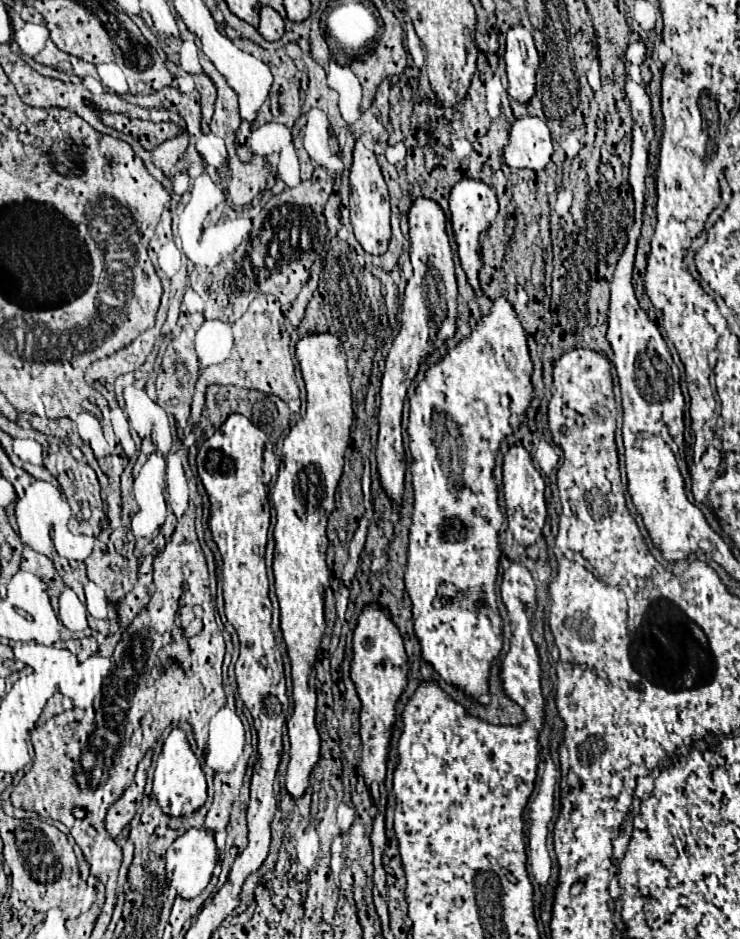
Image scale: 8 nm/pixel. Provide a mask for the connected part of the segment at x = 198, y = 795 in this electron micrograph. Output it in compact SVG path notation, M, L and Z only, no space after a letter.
M180 727L172 729L168 739L164 741L162 753L160 753L160 757L156 761L156 769L154 769L154 789L152 789L152 793L156 795L158 805L168 815L176 815L176 817L196 811L206 801L206 779L204 779L202 765L196 759L194 751L190 749L188 737Z

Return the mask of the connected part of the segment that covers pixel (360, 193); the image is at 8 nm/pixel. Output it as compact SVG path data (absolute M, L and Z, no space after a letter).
M356 141L354 147L354 161L350 171L350 219L354 227L354 235L358 243L370 255L382 255L390 243L390 203L388 203L388 189L378 167L374 151L368 151L362 141Z

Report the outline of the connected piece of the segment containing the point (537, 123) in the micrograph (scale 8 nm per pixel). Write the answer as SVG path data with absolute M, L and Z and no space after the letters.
M520 117L508 133L508 145L500 153L500 161L512 169L542 171L552 157L552 137L548 125L540 117Z

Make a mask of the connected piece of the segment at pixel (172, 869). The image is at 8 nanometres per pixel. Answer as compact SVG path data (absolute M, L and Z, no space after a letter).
M188 829L166 851L168 883L176 889L176 893L180 897L192 899L192 897L200 895L202 889L208 885L216 863L218 863L218 847L216 847L214 835L210 831L206 831L206 829Z

